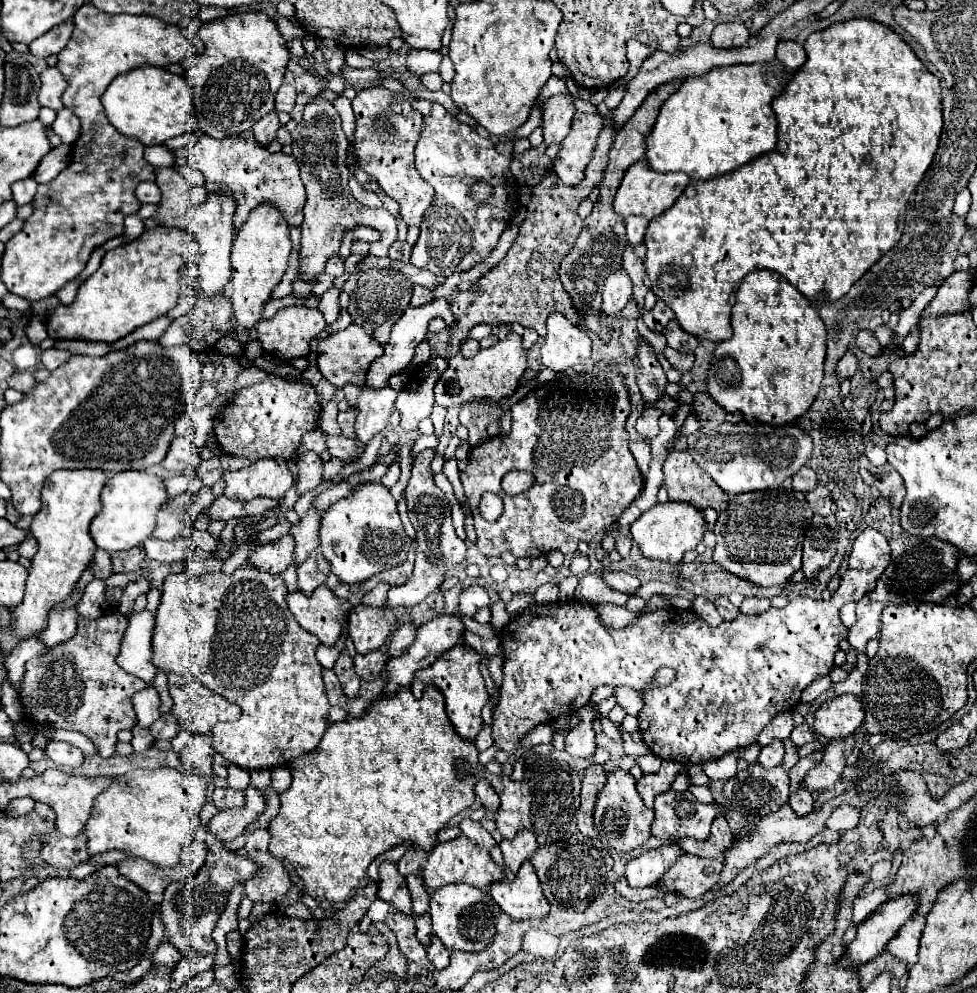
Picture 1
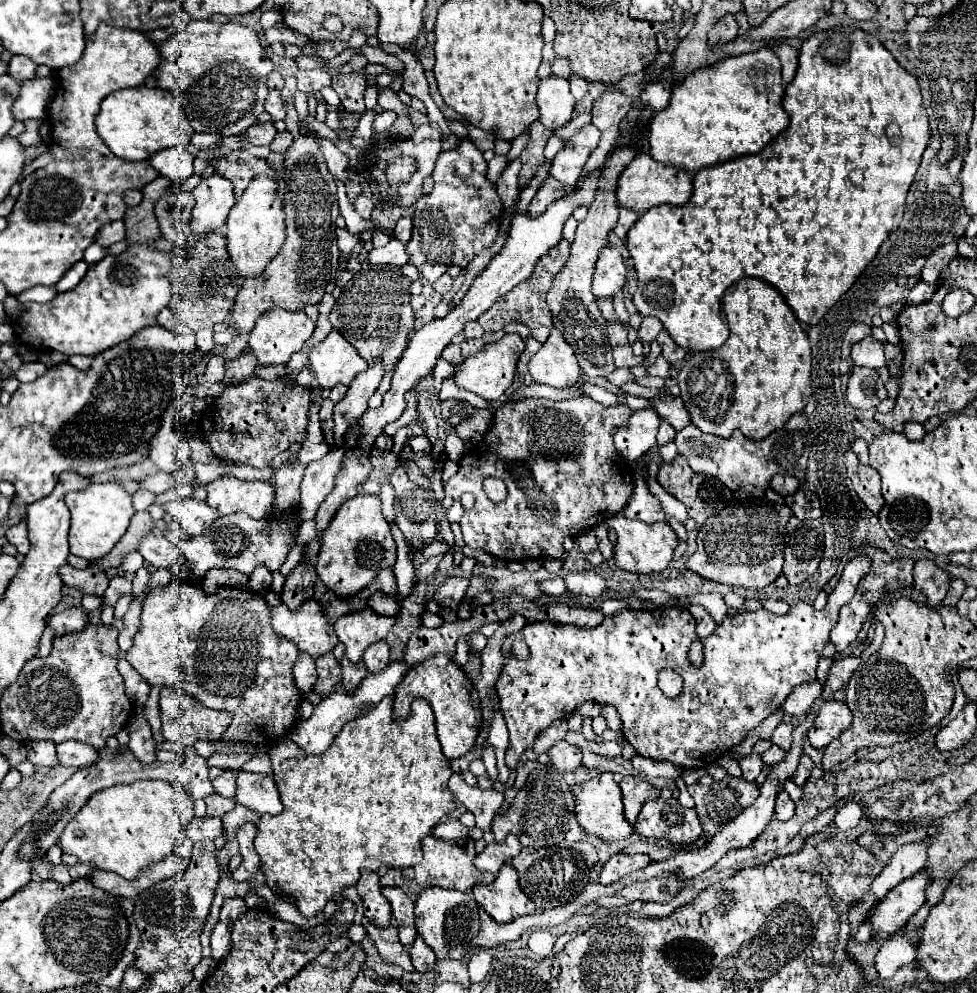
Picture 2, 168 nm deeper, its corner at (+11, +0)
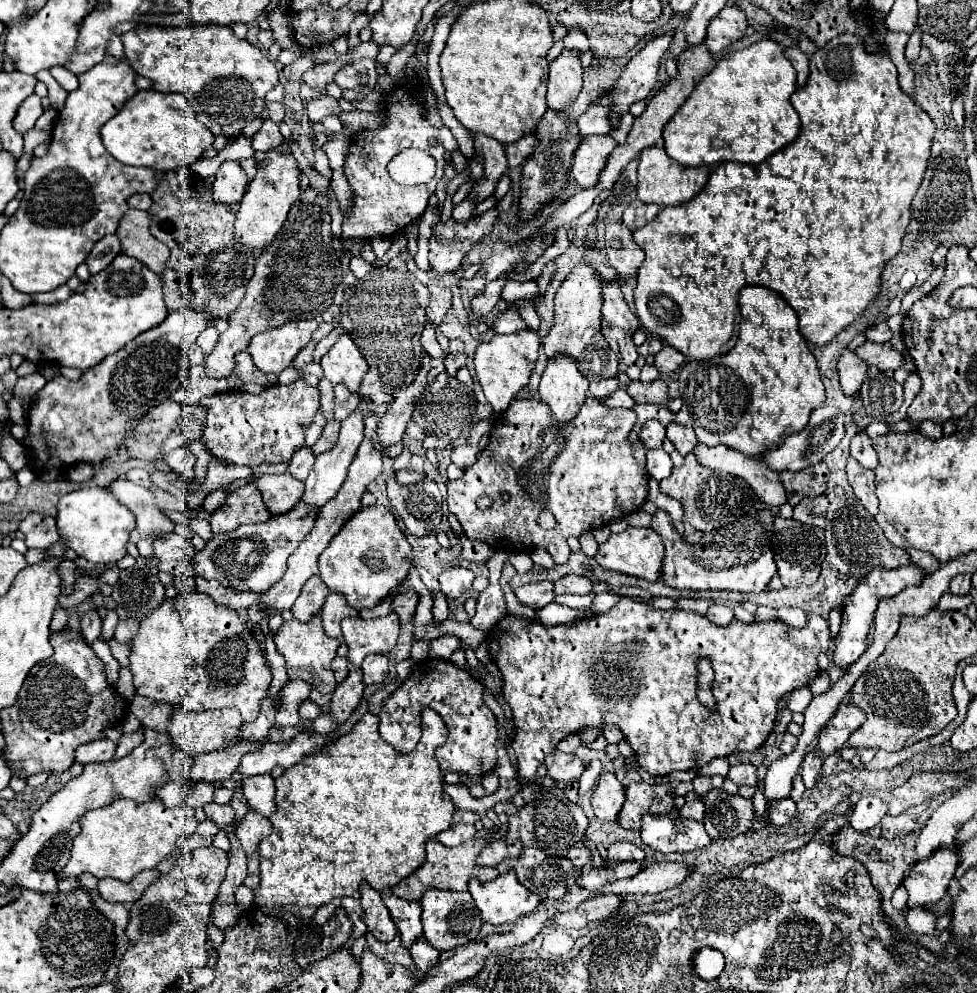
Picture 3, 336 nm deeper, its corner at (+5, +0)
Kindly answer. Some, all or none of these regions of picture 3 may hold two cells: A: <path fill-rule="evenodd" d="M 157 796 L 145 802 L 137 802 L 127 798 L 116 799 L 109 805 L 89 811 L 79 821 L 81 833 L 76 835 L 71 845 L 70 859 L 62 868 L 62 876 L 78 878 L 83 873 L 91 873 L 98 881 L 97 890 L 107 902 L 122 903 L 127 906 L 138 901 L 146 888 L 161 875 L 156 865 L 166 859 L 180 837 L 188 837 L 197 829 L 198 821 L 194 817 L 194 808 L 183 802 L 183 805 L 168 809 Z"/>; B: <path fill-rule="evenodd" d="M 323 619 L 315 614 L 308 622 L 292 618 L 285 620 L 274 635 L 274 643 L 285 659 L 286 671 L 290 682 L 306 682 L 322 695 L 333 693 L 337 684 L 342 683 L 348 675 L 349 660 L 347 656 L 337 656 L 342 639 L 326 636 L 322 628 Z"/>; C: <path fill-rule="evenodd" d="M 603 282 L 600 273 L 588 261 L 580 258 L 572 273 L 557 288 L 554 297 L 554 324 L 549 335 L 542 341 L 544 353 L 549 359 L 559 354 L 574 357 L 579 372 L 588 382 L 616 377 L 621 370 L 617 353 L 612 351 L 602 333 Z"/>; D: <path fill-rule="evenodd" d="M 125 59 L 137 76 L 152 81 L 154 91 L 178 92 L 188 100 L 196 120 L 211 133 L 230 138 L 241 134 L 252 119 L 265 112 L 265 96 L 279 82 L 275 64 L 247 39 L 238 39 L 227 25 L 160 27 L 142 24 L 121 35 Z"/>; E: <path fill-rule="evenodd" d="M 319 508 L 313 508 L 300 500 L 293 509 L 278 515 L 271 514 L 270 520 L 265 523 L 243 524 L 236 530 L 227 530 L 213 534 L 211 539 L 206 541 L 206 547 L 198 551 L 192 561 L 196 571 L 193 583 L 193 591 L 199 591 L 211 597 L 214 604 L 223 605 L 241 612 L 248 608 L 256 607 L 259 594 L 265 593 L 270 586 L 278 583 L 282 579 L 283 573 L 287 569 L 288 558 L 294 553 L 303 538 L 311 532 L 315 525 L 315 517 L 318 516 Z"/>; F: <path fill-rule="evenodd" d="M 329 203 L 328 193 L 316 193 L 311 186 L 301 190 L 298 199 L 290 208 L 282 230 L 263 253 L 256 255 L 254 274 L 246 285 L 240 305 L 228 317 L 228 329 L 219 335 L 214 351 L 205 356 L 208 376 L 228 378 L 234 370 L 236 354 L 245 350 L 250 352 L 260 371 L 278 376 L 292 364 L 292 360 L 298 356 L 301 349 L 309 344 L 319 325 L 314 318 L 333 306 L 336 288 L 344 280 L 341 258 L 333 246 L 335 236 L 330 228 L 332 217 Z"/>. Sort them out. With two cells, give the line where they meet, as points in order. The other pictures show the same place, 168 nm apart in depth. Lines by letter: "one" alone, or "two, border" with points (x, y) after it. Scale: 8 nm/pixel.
A: two, border (154, 868), (145, 868), (129, 881), (115, 879), (111, 876), (98, 879)
B: two, border (336, 655), (330, 663), (336, 684)
C: one
D: one
E: two, border (196, 576), (217, 580), (238, 591), (252, 591), (258, 594)
F: two, border (313, 319), (288, 320), (284, 324), (258, 332), (249, 341), (247, 349)

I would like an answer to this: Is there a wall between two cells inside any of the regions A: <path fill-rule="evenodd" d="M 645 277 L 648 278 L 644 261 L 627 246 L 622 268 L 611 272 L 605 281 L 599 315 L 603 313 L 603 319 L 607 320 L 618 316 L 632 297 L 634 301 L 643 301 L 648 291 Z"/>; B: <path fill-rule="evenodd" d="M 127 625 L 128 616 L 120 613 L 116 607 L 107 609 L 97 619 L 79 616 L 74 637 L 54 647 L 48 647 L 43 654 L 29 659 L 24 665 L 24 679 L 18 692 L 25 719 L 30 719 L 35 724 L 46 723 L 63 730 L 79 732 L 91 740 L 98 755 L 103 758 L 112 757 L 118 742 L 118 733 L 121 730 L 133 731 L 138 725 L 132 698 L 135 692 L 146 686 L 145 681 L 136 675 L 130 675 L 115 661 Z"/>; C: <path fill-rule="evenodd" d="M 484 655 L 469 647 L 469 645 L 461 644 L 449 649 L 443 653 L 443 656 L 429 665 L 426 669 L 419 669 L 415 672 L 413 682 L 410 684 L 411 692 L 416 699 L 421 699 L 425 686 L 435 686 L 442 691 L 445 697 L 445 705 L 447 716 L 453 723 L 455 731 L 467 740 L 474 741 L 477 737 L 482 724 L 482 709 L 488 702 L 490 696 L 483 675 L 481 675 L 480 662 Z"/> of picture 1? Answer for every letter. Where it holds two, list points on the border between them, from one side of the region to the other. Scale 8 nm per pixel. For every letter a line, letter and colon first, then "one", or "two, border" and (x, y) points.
A: two, border (621, 268), (628, 275), (632, 283), (632, 296)
B: one
C: one

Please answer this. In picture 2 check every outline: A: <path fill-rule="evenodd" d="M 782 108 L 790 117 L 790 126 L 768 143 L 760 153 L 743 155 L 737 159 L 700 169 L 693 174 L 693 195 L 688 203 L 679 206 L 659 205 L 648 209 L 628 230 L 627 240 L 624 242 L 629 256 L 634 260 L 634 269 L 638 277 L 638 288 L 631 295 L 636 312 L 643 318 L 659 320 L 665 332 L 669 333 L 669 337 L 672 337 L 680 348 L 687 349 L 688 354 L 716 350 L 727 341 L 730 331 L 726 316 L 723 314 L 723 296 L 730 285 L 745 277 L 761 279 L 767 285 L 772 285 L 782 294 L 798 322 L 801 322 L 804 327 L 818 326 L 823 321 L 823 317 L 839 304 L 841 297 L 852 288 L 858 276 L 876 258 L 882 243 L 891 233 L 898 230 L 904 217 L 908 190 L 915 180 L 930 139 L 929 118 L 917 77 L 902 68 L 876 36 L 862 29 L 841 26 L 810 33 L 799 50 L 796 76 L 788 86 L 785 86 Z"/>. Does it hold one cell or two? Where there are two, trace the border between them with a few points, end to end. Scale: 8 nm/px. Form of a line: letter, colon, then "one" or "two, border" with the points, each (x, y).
A: one

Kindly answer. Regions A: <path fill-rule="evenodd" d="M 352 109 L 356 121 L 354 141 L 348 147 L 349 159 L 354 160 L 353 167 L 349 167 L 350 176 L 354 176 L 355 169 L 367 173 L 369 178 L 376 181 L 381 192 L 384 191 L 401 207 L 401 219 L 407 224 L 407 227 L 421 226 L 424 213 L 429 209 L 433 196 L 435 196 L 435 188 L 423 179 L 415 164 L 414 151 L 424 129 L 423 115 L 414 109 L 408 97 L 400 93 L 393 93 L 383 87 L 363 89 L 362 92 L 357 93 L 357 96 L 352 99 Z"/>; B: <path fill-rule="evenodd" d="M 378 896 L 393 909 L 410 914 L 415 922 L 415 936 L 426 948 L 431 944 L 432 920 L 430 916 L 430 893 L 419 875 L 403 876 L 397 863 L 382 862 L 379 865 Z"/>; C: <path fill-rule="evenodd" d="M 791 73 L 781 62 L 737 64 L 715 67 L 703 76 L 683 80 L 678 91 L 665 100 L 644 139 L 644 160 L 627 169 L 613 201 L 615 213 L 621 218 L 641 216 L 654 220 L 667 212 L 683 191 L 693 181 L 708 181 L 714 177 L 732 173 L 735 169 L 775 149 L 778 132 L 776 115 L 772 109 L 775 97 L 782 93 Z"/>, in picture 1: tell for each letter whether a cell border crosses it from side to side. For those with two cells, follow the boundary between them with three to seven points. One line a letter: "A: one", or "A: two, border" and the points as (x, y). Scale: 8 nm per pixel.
A: one
B: two, border (406, 876), (405, 882), (412, 902), (410, 914)
C: two, border (645, 159), (647, 165), (658, 172), (681, 171), (685, 172), (693, 180)

